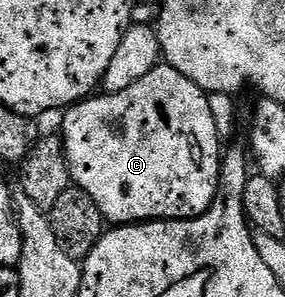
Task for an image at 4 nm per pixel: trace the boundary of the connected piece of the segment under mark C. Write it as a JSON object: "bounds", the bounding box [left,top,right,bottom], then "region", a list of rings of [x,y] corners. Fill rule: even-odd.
{"bounds":[63,64,222,224],"region":[[[157,64],[138,84],[122,92],[97,93],[63,111],[64,151],[72,182],[98,204],[112,224],[135,224],[161,220],[197,218],[208,213],[220,193],[222,139],[210,112],[208,94],[182,72],[167,64]]]}

